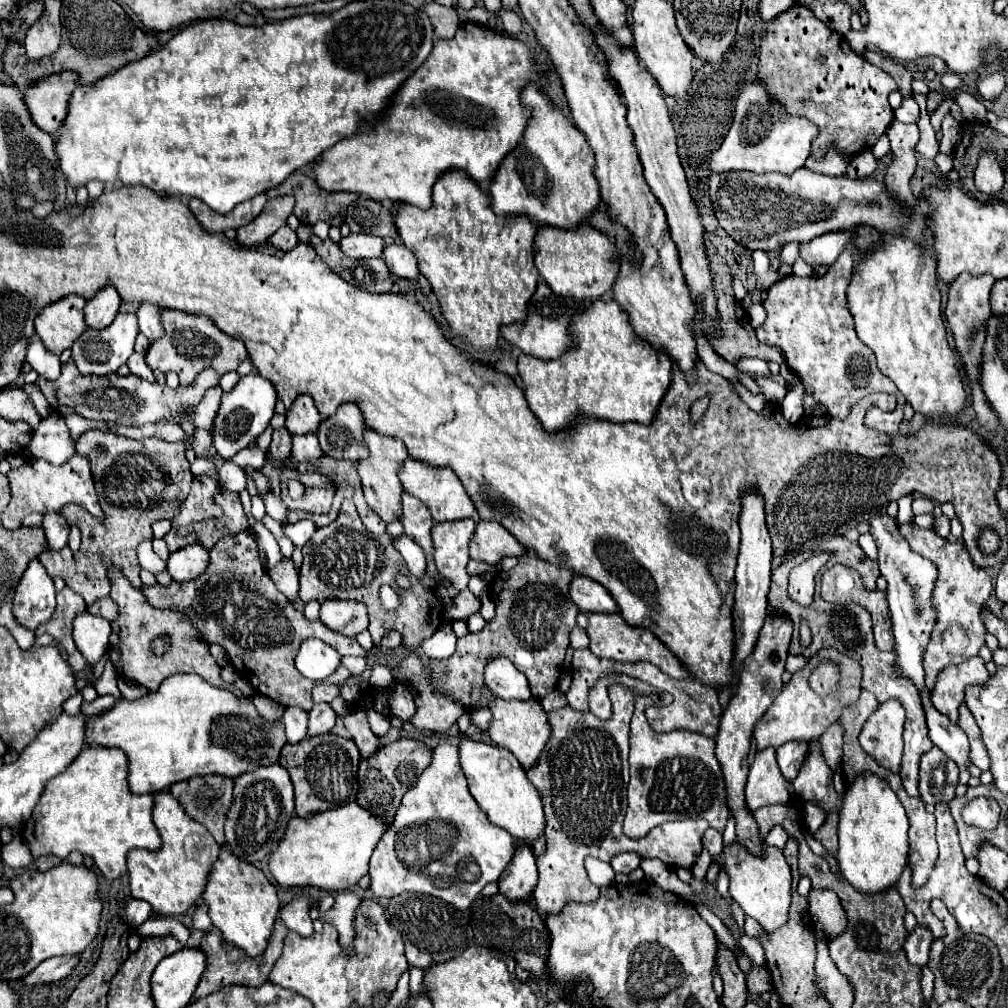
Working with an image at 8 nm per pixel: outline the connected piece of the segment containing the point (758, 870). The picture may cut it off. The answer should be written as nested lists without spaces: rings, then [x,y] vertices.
[[[740,845],[724,847],[722,865],[730,877],[730,895],[748,917],[754,917],[766,931],[776,931],[788,921],[788,909],[792,901],[790,865],[778,847],[768,847],[764,859],[736,859],[740,851]]]

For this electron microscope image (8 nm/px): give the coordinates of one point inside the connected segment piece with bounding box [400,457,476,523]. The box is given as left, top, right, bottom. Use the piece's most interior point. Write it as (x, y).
(438, 487)

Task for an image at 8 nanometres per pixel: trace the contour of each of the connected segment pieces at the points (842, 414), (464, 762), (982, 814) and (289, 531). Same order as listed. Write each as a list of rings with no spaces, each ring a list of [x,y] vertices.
[[[844,249],[824,277],[788,275],[772,285],[764,301],[766,321],[756,329],[756,335],[762,343],[774,343],[782,349],[788,367],[812,389],[814,399],[822,403],[834,419],[846,419],[852,405],[864,395],[894,393],[898,407],[888,413],[886,433],[898,433],[906,399],[898,387],[880,373],[872,349],[858,339],[848,309],[846,289],[852,279],[852,267],[856,265],[852,253],[854,251]]]
[[[464,739],[460,743],[460,765],[468,779],[468,787],[480,809],[486,813],[488,821],[496,827],[508,831],[516,843],[530,845],[544,835],[546,819],[538,789],[526,777],[520,761],[506,749]]]
[[[976,797],[965,804],[962,817],[965,823],[984,830],[992,830],[998,825],[1000,805],[992,797]]]
[[[302,519],[302,521],[294,523],[294,525],[282,526],[284,535],[290,537],[296,547],[304,547],[304,543],[308,543],[308,539],[310,539],[310,537],[314,535],[314,531],[318,529],[312,519]]]

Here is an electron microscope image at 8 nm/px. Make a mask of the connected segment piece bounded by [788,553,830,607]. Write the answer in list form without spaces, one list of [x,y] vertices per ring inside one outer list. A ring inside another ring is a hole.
[[[818,553],[812,555],[808,561],[800,563],[790,571],[790,587],[788,593],[792,599],[796,599],[800,605],[808,605],[812,601],[806,601],[814,595],[814,577],[820,571],[820,567],[830,559],[830,553]]]

